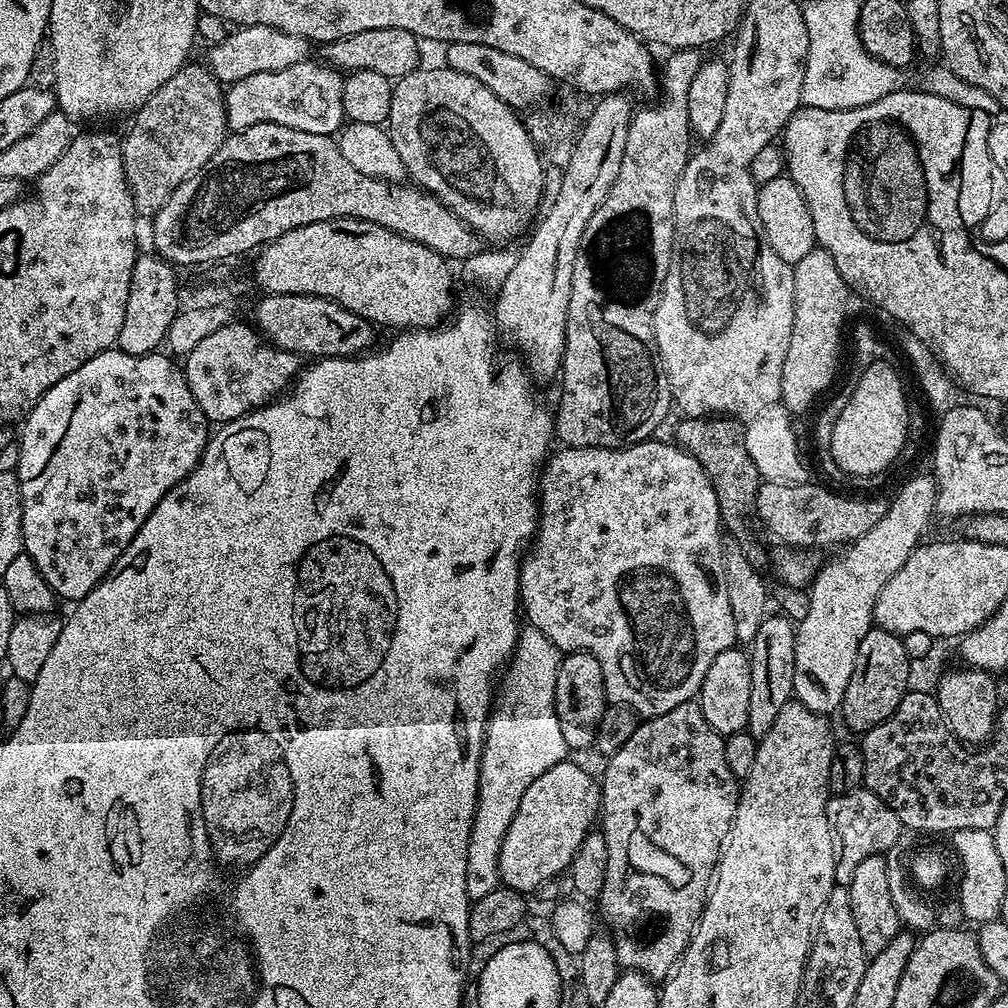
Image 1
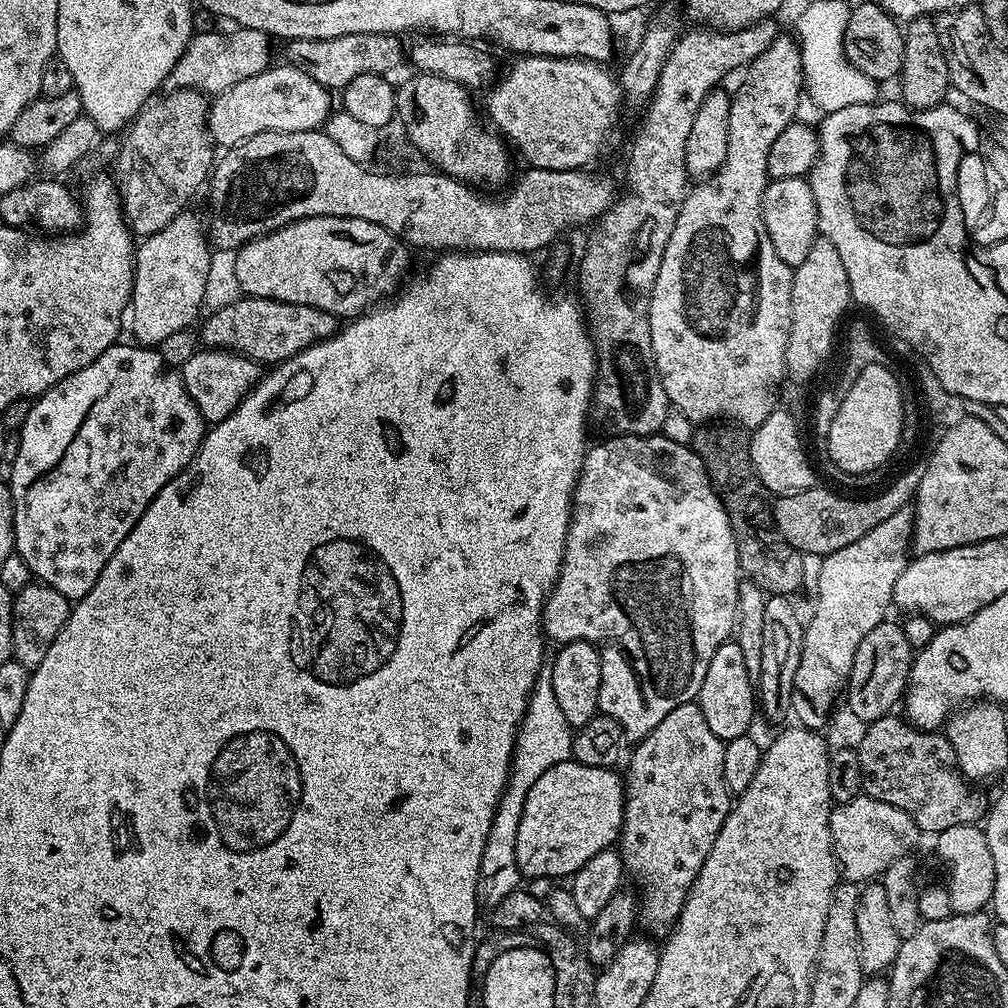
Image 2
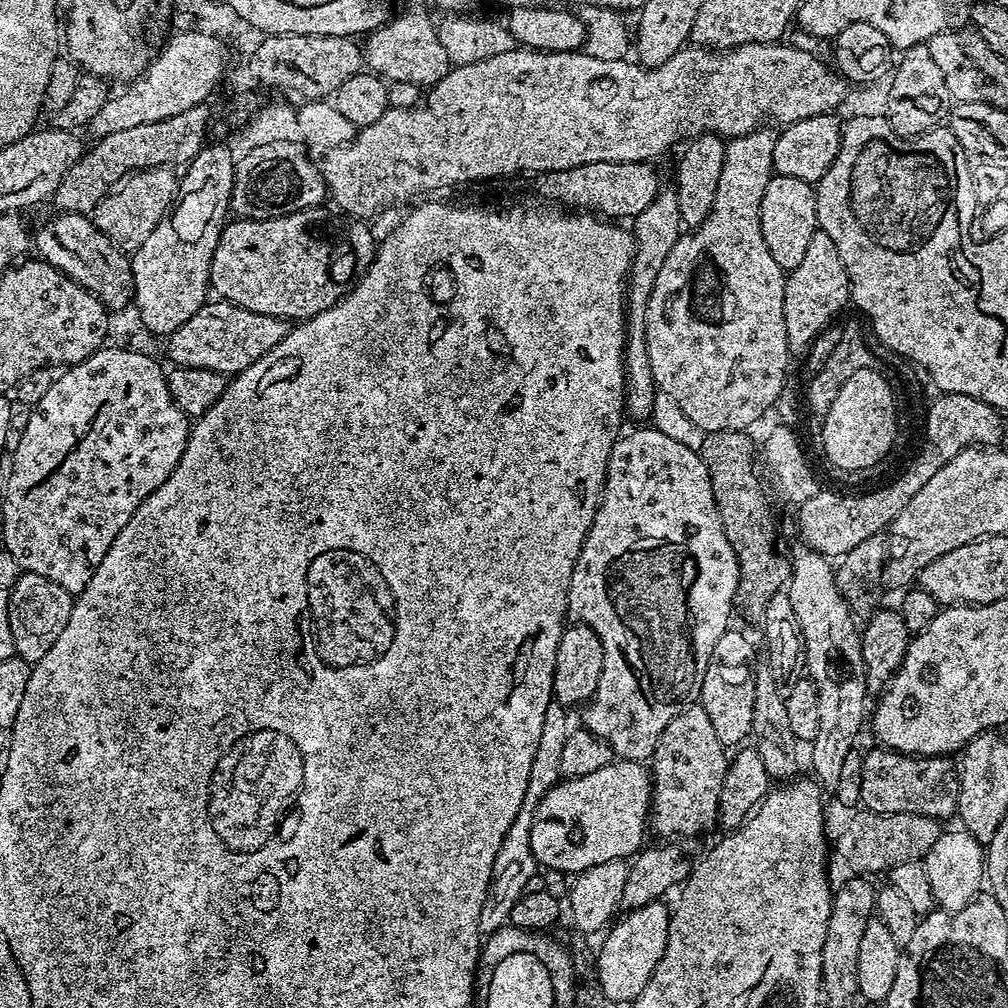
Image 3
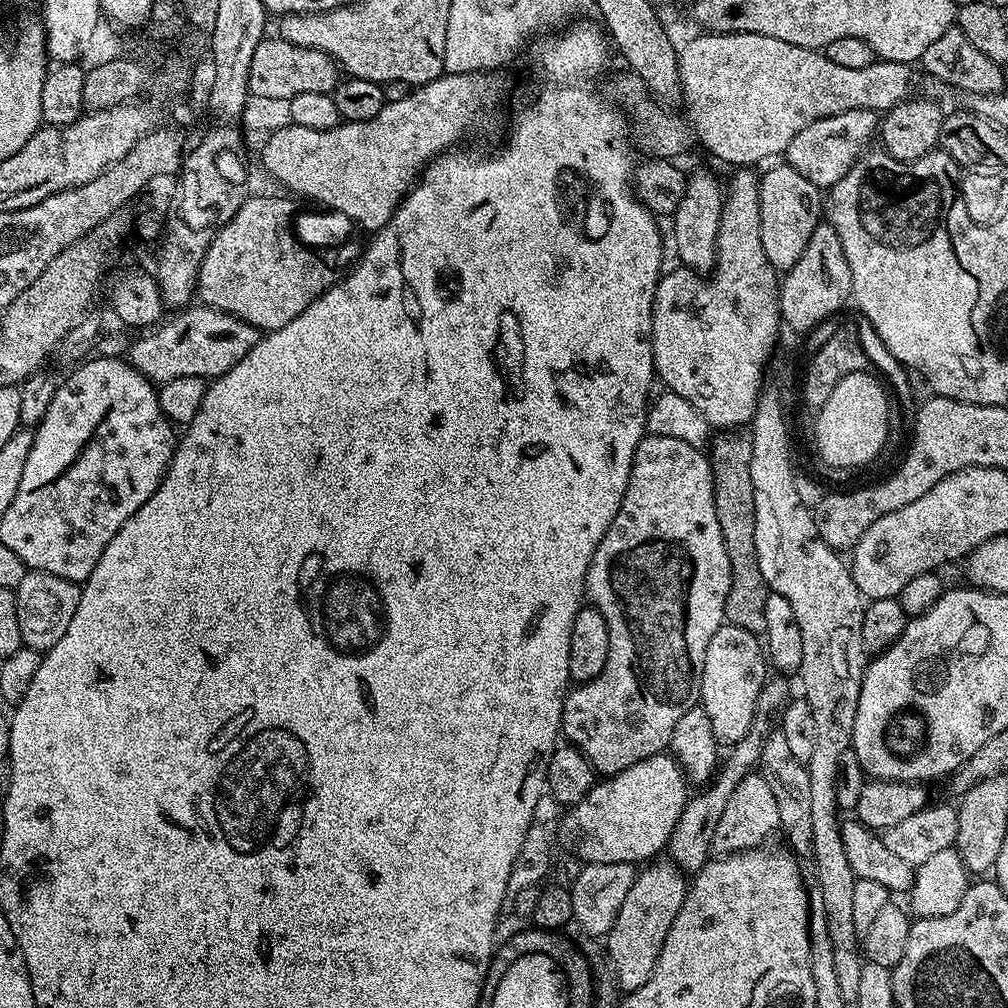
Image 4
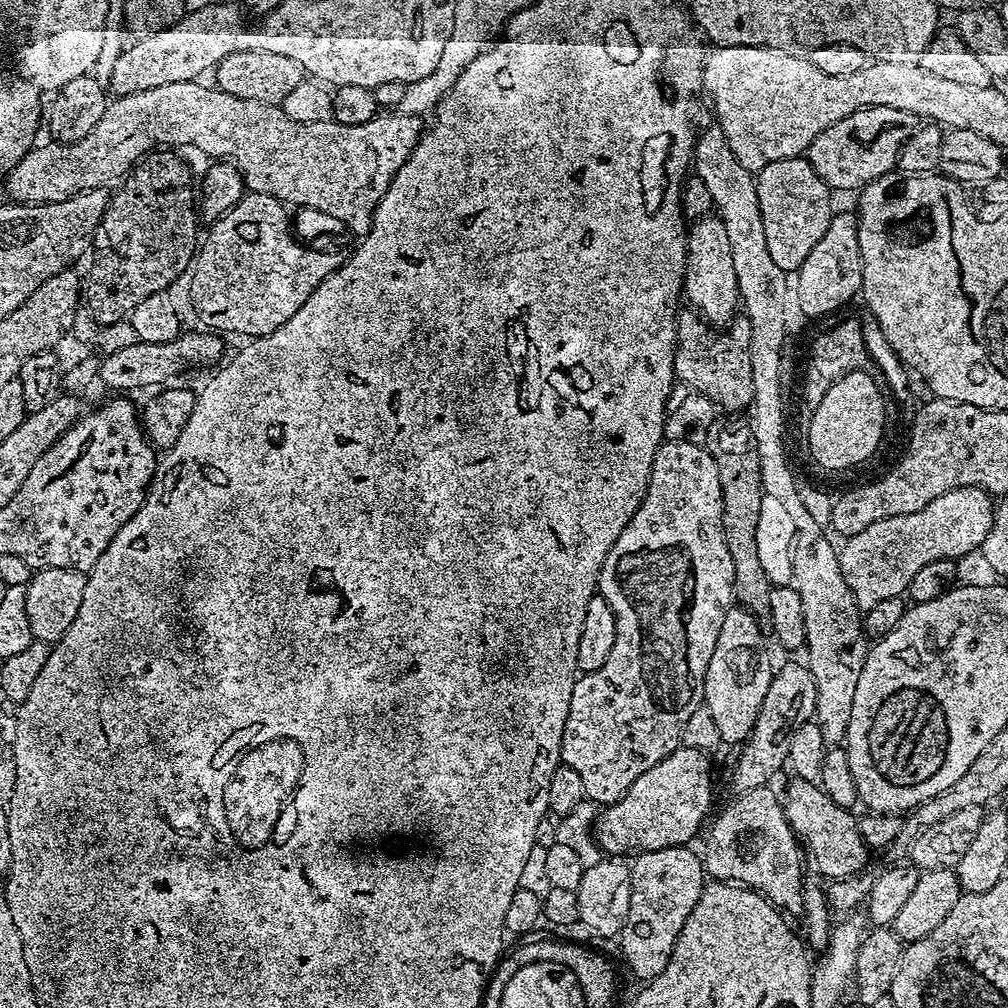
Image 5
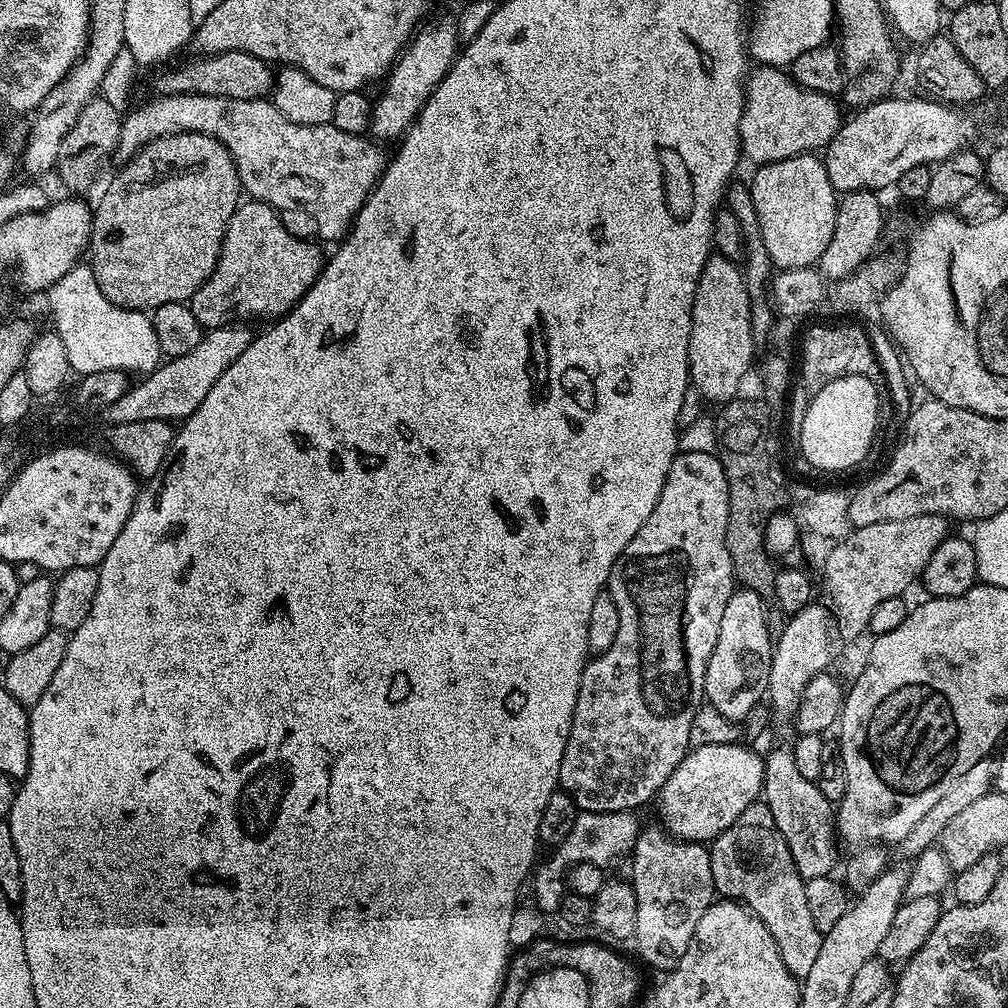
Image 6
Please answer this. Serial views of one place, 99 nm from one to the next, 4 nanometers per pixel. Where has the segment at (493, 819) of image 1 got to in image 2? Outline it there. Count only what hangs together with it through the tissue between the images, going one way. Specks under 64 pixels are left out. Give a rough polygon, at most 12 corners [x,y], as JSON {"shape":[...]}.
{"shape":[[542,674],[516,732],[508,784],[482,850],[476,903],[521,887],[526,794],[572,759],[574,729]]}

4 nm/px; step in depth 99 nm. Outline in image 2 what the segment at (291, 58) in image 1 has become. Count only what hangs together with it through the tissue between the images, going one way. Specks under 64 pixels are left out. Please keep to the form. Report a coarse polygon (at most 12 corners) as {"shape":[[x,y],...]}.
{"shape":[[197,32],[169,89],[215,94],[273,63],[264,32]]}

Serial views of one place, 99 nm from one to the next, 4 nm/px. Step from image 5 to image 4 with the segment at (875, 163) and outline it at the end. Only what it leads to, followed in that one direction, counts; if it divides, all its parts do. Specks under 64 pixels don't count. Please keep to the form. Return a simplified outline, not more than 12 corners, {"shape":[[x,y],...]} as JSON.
{"shape":[[846,110],[794,134],[786,162],[831,190],[878,132],[877,113]]}

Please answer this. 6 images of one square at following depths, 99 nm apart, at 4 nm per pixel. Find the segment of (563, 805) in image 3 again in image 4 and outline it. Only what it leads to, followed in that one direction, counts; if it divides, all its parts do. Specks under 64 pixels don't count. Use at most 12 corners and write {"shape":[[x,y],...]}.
{"shape":[[675,756],[601,779],[560,820],[584,864],[667,849],[690,799]]}

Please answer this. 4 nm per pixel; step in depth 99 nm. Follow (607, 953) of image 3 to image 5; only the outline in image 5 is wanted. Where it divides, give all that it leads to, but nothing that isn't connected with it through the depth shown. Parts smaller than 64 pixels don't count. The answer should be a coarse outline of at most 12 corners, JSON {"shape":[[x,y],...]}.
{"shape":[[688,846],[631,861],[618,943],[640,982],[666,970],[704,889]]}

